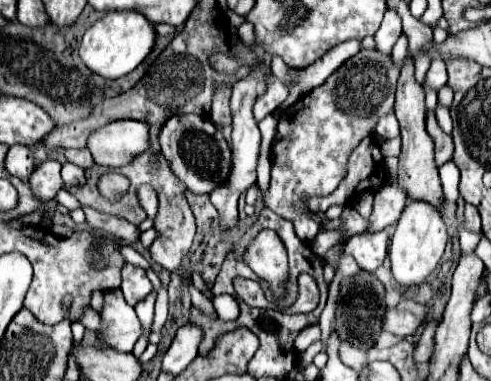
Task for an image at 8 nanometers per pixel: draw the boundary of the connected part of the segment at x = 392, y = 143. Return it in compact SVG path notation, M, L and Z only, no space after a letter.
M400 137L390 139L390 141L384 141L380 145L380 151L382 151L384 157L396 157L400 153Z

